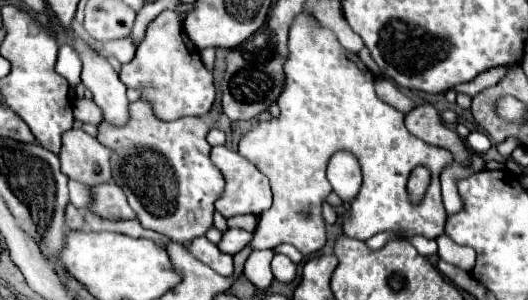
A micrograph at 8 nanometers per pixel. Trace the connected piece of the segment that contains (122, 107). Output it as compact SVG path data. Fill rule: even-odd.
M79 37L73 39L75 49L83 61L81 81L93 93L95 103L103 111L103 121L111 125L127 125L129 121L129 101L127 101L127 87L121 83L119 75L113 71L107 59L99 57L89 45L85 45Z

